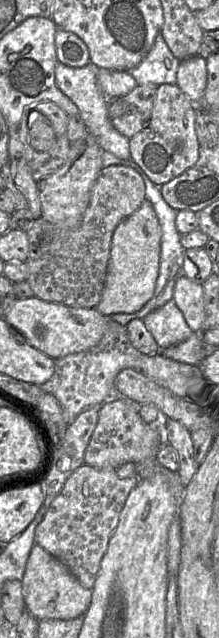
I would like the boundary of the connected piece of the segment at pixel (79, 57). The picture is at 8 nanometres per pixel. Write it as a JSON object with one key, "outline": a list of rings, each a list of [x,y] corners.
{"outline":[[[57,29],[55,47],[58,62],[69,67],[84,67],[90,62],[90,54],[84,41],[72,32]]]}

